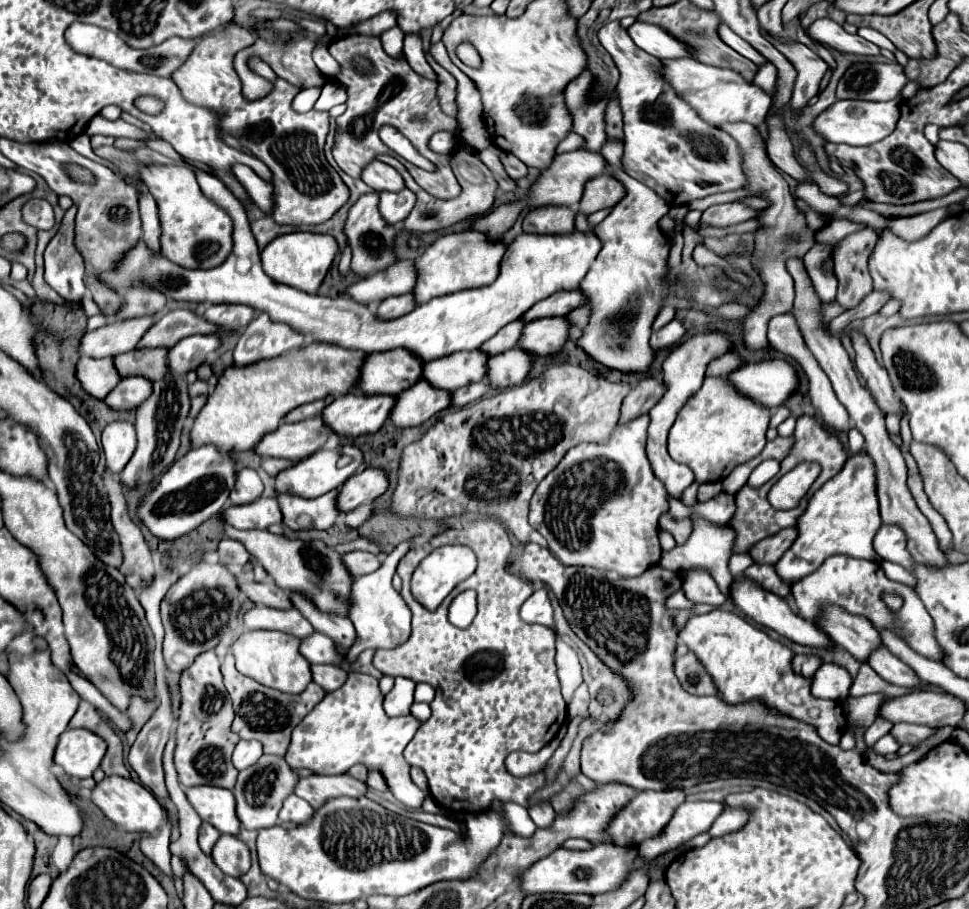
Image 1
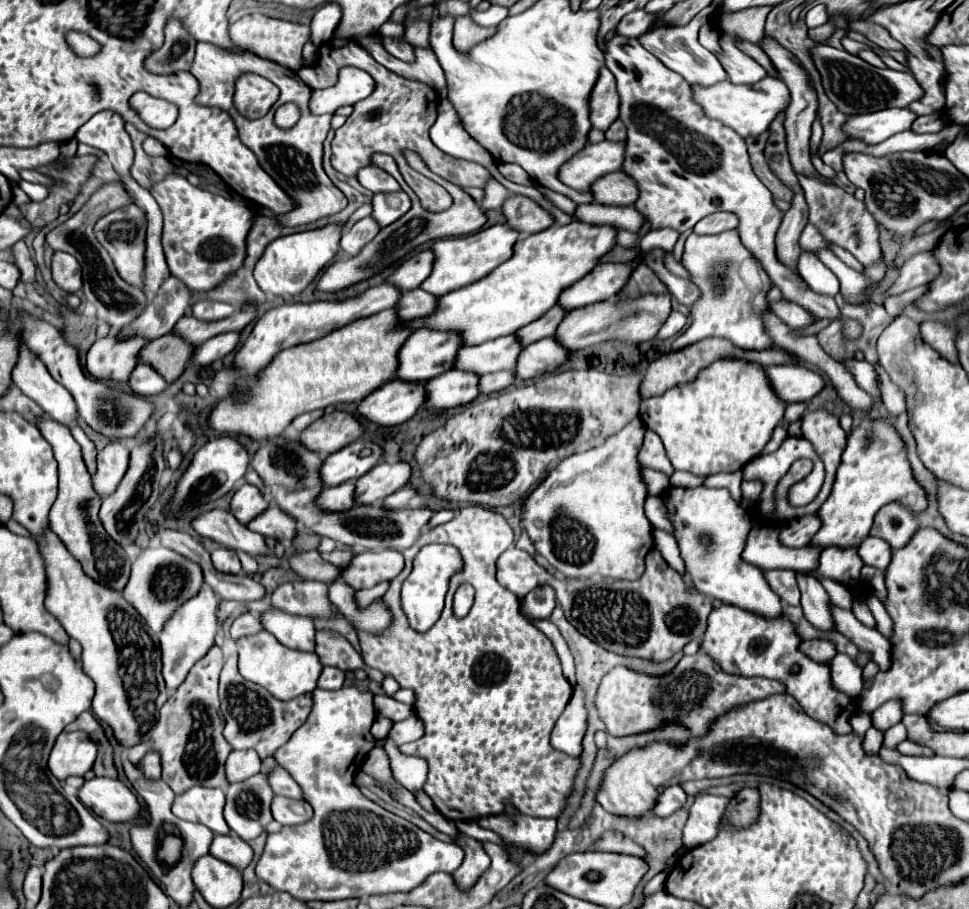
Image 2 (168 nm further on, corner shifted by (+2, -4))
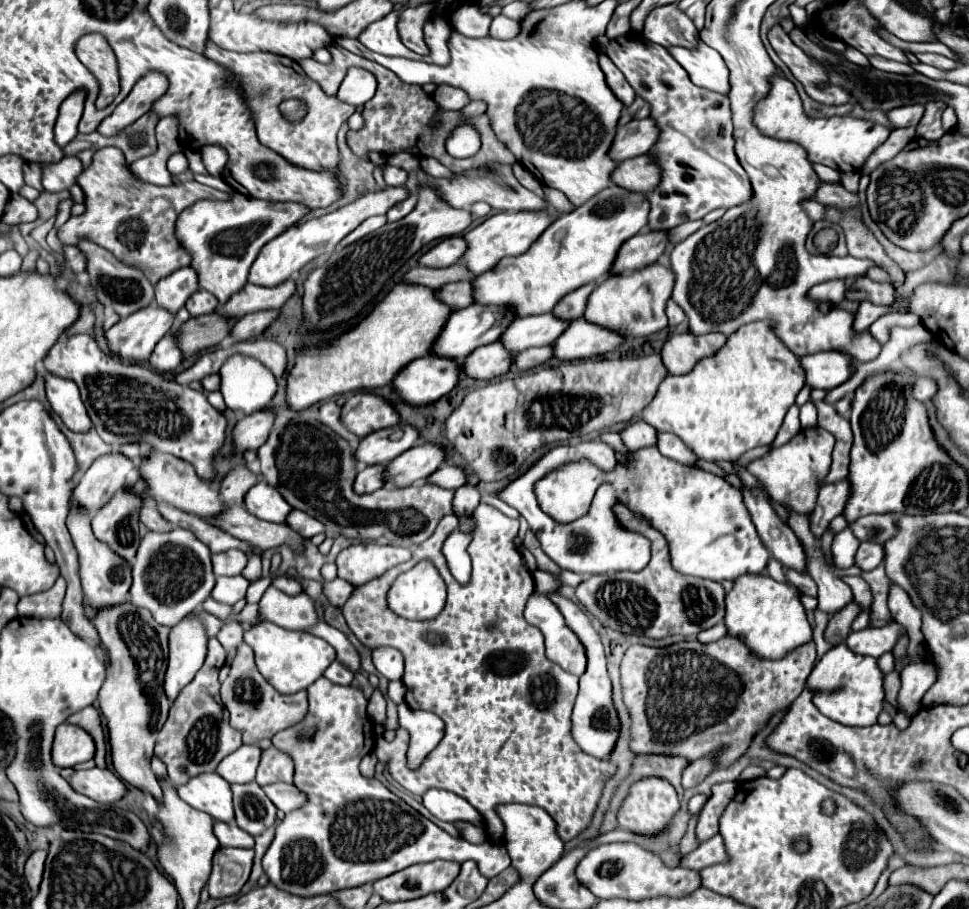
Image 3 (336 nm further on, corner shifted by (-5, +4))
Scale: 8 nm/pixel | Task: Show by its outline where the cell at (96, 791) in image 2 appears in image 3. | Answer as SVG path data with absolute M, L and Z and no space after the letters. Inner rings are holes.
M88 769L88 771L76 771L68 779L72 789L80 795L86 795L98 803L116 803L124 797L126 787L124 781L120 781L112 771L108 769Z

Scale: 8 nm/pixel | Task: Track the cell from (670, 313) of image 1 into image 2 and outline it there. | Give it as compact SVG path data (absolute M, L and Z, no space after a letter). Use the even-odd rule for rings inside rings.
M643 295L635 301L609 299L605 303L593 303L581 309L569 311L563 321L555 329L555 341L569 351L583 349L587 345L595 345L607 339L621 339L629 343L643 343L657 335L661 325L671 313L671 297L669 295Z

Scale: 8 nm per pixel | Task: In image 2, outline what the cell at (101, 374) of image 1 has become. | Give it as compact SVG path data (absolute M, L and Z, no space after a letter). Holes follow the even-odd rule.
M113 333L105 339L97 339L87 353L89 375L99 381L127 383L131 371L137 365L137 353L145 343L147 341L141 337L117 341Z

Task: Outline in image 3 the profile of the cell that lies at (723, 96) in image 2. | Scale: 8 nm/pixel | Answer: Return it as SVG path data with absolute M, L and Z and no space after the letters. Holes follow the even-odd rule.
M772 77L772 89L760 105L756 105L756 127L778 141L792 141L802 145L808 151L808 159L812 163L822 163L826 167L832 167L836 171L860 171L866 163L868 155L880 147L888 135L890 129L884 125L856 119L856 117L830 117L830 119L812 119L804 113L799 94L792 83L784 77Z

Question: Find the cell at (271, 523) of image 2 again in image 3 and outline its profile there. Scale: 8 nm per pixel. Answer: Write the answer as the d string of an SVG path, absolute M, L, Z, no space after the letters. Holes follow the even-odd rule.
M296 509L288 515L288 525L290 525L290 529L294 529L298 535L302 535L306 539L310 539L310 537L326 531L326 527L318 519L310 517L304 511L296 511Z

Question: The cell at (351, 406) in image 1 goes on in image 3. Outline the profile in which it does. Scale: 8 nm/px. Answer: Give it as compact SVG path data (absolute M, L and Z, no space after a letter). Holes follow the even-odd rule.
M420 357L410 361L394 379L396 391L410 405L426 405L450 393L460 379L460 363L446 357Z

